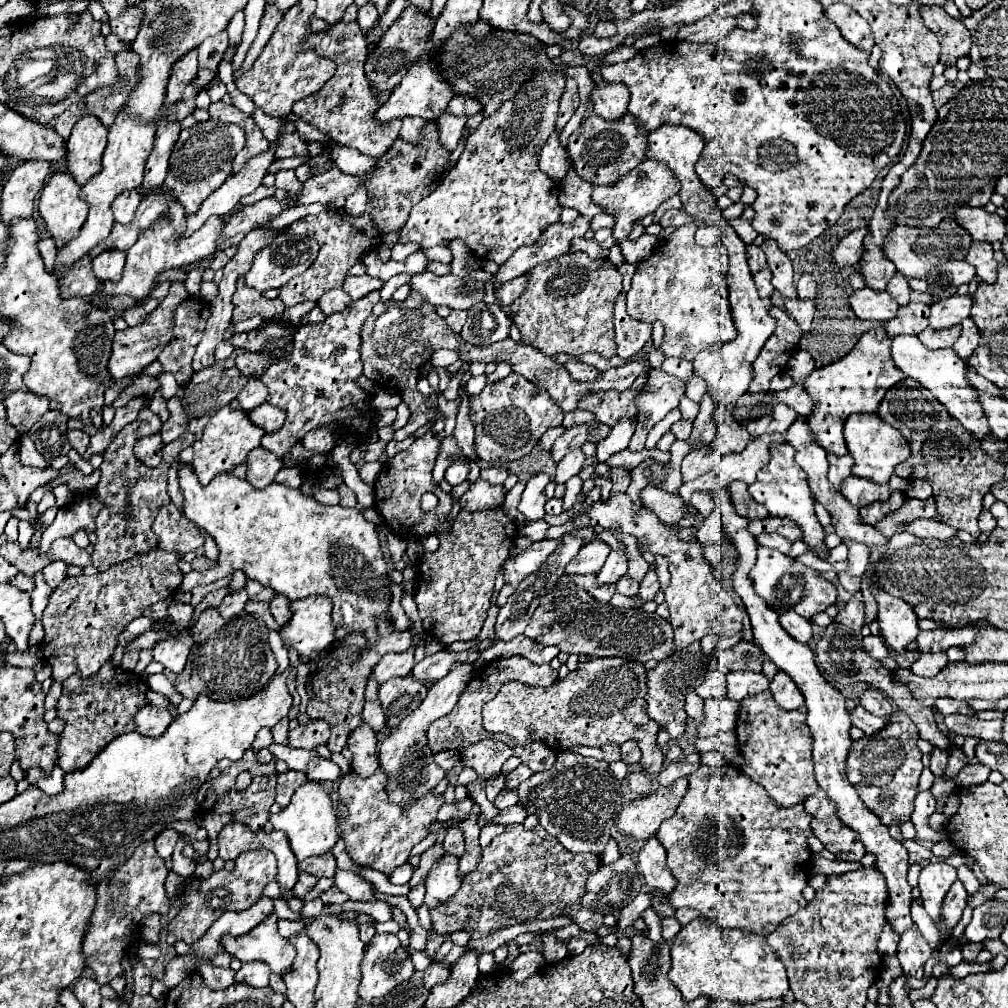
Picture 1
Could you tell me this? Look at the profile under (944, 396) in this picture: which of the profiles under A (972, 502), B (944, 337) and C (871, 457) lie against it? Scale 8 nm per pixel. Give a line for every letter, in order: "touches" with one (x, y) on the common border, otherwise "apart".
A: touches (942, 405)
B: touches (928, 347)
C: apart

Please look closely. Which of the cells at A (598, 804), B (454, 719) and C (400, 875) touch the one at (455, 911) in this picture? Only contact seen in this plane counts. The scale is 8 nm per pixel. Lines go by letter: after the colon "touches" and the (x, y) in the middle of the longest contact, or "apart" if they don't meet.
A: touches (563, 845)
B: apart
C: apart

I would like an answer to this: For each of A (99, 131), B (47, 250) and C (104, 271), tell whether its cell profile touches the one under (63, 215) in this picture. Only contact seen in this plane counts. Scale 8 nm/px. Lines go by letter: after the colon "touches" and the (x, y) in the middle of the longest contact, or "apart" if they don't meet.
A: touches (72, 177)
B: touches (54, 242)
C: apart

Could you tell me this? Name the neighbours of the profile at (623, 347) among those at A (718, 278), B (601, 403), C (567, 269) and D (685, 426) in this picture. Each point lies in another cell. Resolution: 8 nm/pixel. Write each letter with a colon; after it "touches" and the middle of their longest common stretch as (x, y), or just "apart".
A: touches (630, 315)
B: apart
C: touches (613, 324)
D: apart

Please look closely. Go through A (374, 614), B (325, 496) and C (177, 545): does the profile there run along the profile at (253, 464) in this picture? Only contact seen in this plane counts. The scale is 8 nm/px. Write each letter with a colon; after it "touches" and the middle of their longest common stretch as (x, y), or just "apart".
A: touches (257, 487)
B: apart
C: apart

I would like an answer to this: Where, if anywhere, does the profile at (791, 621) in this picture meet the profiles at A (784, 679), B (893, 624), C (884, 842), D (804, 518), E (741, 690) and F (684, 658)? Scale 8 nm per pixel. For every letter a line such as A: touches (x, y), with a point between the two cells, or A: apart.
A: apart
B: apart
C: touches (789, 633)
D: apart
E: apart
F: apart

